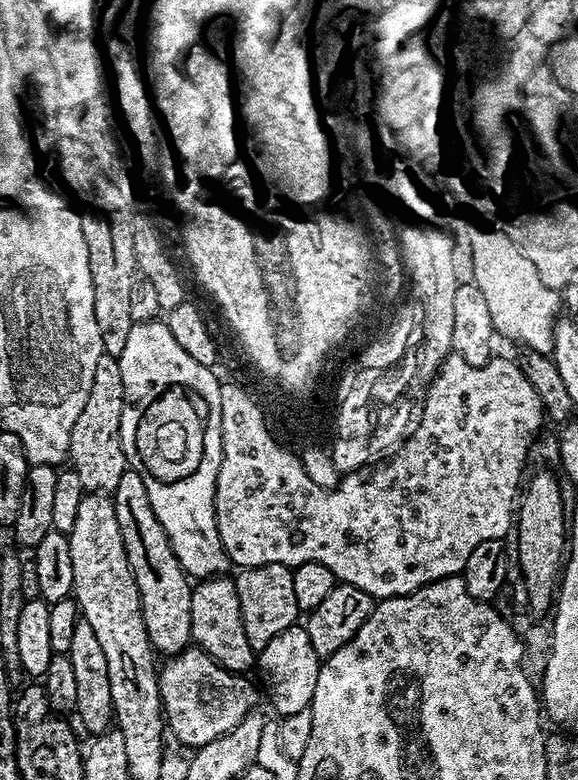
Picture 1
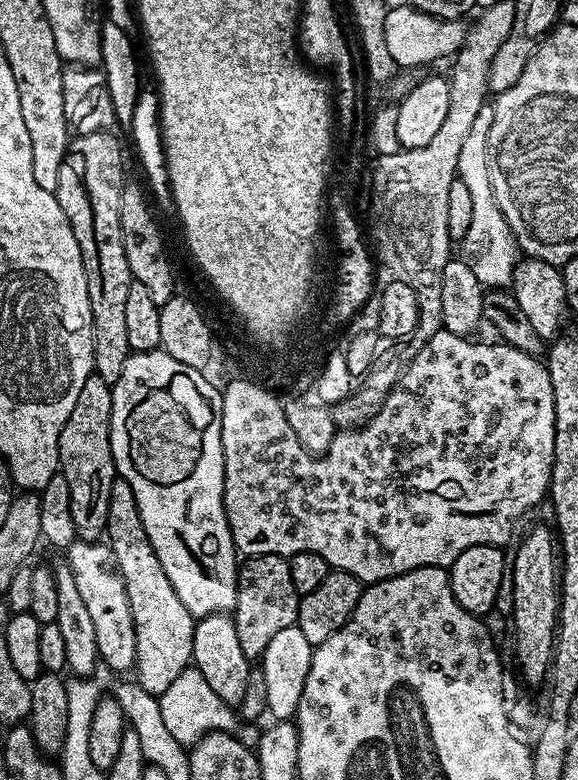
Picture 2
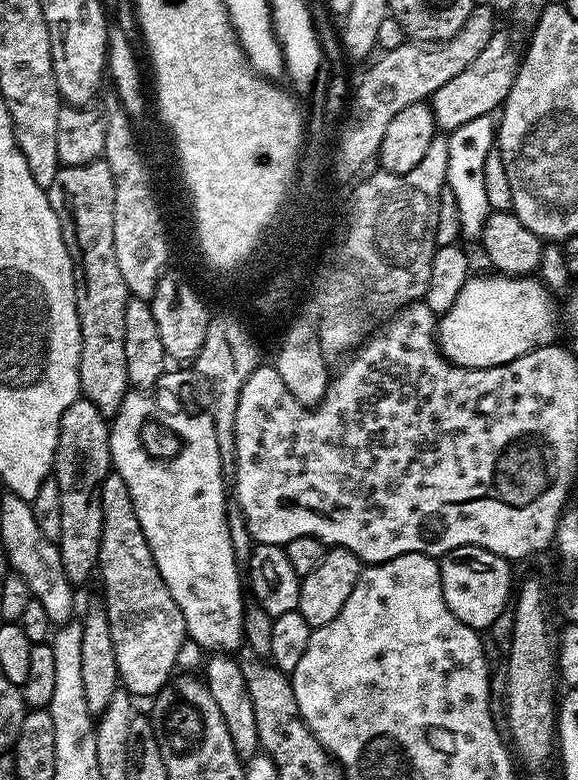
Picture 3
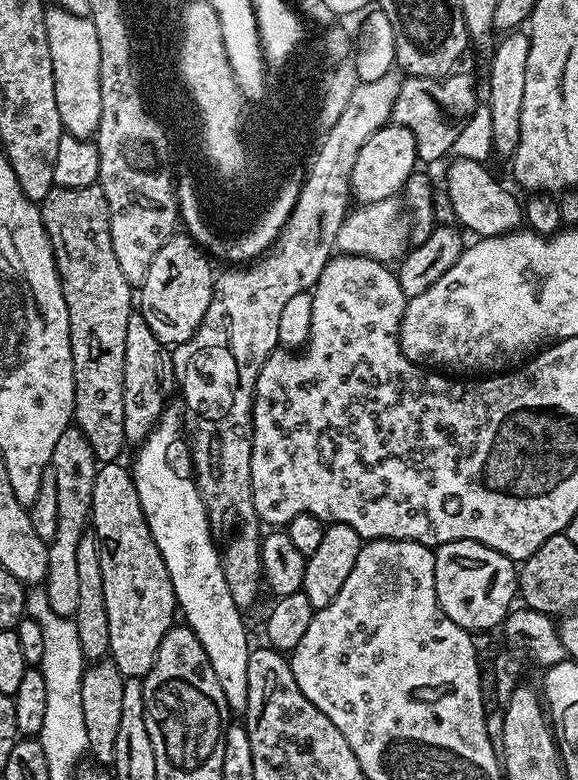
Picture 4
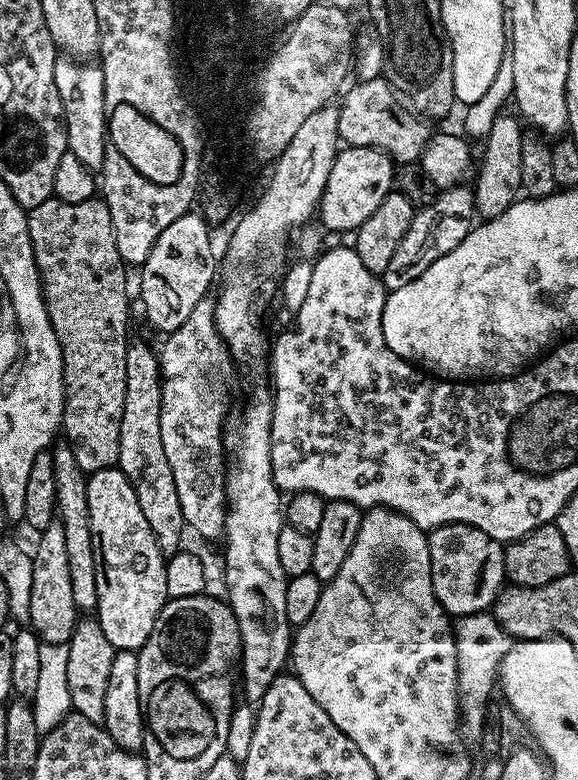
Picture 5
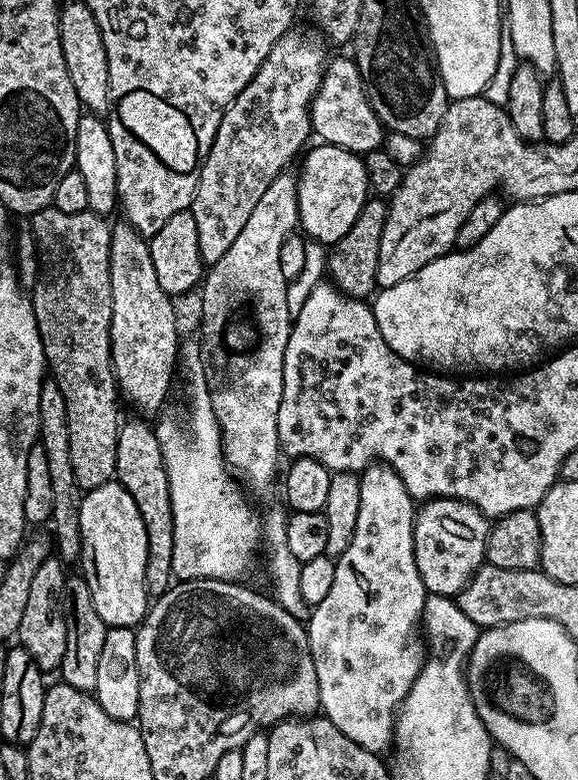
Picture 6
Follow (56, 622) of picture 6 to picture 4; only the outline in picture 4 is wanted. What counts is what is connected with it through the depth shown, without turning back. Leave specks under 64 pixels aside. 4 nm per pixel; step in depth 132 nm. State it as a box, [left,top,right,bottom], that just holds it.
[42,426,98,617]

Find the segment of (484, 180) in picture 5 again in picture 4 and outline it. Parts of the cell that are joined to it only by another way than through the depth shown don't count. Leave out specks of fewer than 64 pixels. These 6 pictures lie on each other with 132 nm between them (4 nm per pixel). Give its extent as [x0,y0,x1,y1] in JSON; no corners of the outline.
[488,30,530,158]

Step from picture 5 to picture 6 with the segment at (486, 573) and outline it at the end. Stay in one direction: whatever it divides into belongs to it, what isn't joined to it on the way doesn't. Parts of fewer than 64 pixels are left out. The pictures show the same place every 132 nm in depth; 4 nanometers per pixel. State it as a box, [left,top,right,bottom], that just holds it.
[414,498,489,598]

